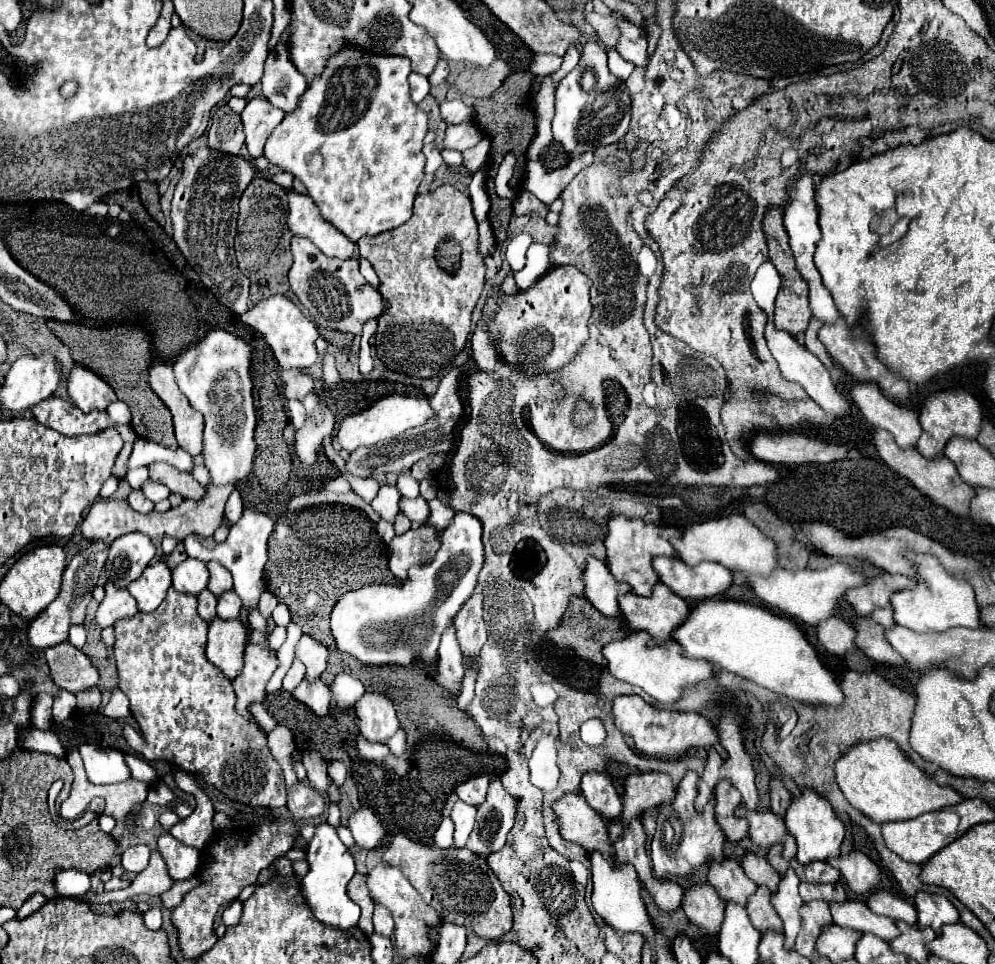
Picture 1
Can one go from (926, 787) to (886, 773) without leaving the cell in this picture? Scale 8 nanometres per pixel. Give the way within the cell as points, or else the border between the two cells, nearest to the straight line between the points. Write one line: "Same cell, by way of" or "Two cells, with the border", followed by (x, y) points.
Same cell, by way of (907, 775)

